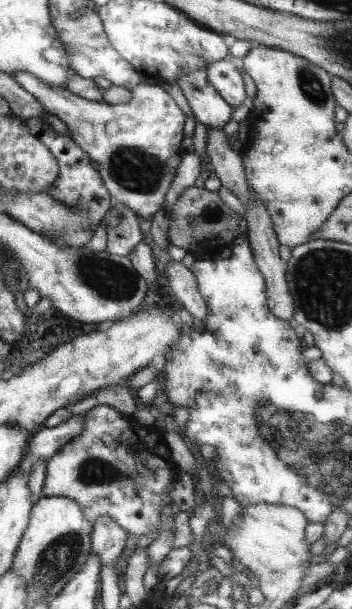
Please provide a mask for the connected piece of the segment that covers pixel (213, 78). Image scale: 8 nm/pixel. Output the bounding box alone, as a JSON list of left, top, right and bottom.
[205,58,246,109]

